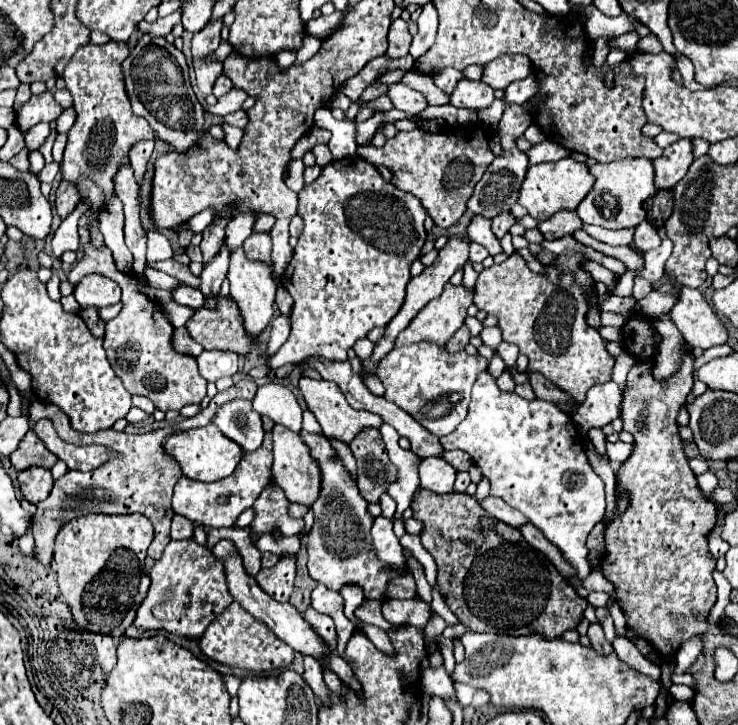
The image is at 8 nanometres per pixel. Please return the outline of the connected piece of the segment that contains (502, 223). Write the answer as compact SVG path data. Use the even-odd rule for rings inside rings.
M499 214L499 216L493 218L491 230L495 232L497 238L503 238L503 236L509 232L509 228L511 228L513 224L515 224L515 218L513 218L511 214Z

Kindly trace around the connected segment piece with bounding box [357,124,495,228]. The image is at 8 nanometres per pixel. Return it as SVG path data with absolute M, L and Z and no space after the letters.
M479 124L459 126L443 134L431 134L415 128L411 132L399 132L395 138L387 140L383 148L375 148L371 144L359 146L357 156L373 166L387 166L395 176L393 184L403 192L417 196L437 226L449 228L461 218L475 184L495 160L495 154L487 146L487 136L489 132Z

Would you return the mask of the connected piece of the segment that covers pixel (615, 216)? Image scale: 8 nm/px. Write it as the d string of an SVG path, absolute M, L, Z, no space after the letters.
M625 158L615 160L609 164L597 164L591 168L591 174L597 178L591 194L585 196L585 200L579 204L577 214L587 224L597 224L609 230L617 228L629 228L637 226L645 220L645 200L655 196L655 174L653 164L647 158Z

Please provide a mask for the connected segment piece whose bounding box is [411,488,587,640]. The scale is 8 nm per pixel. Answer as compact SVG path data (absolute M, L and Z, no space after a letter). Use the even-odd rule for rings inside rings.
M419 488L411 508L413 518L423 522L421 544L437 562L439 590L465 628L507 636L543 634L553 640L579 626L587 600L559 576L543 552L523 540L517 528L491 518L473 496L433 494Z

